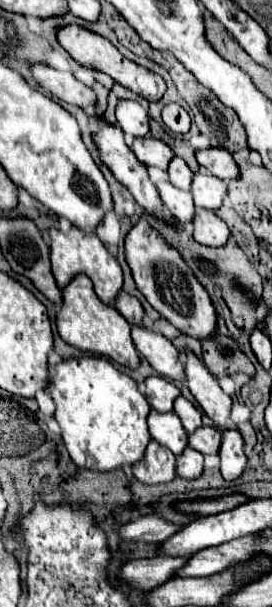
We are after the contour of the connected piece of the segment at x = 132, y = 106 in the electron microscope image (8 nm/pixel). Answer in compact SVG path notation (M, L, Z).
M119 101L117 123L125 135L149 137L149 115L137 101Z

